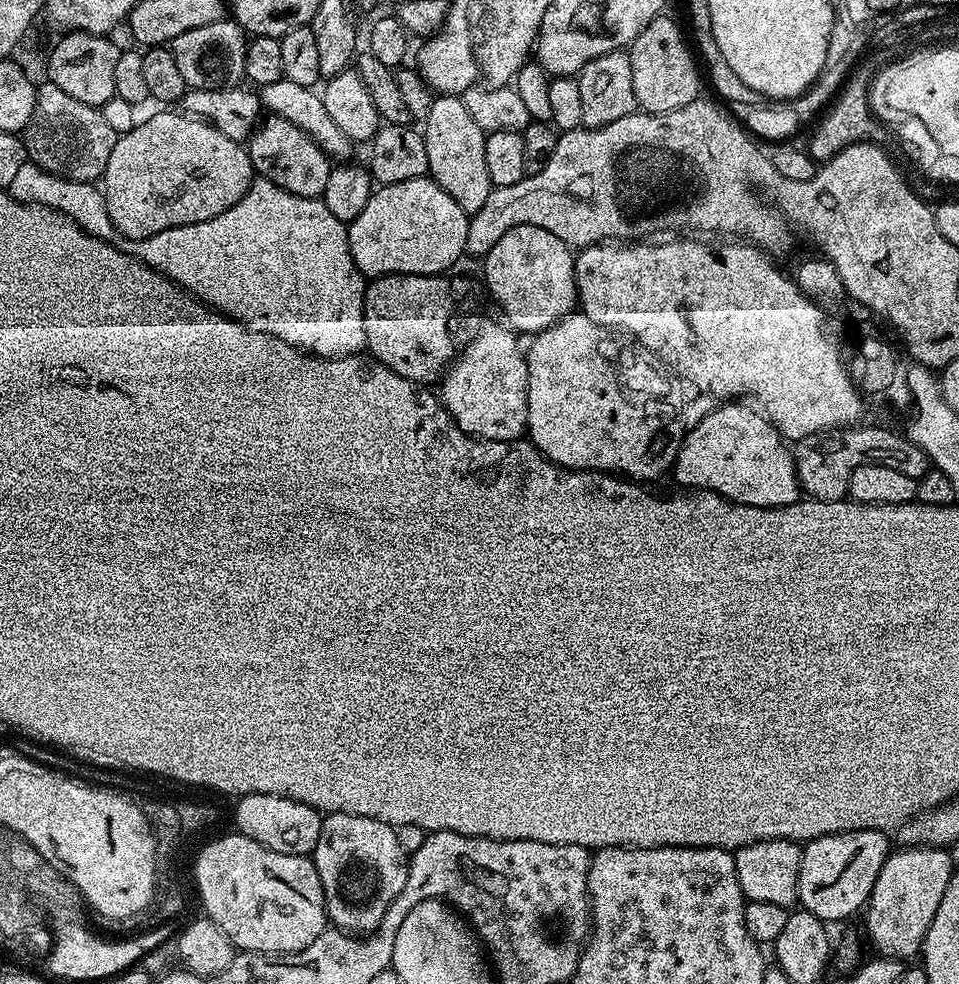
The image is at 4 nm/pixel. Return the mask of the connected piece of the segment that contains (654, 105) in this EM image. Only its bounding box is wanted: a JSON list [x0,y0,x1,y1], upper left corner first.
[627,14,701,114]

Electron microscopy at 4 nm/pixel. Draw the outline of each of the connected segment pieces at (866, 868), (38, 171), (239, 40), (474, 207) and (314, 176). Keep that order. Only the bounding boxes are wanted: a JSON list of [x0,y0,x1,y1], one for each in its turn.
[[798,828,890,922],[6,162,118,242],[170,18,248,88],[422,95,492,213],[246,115,333,198]]

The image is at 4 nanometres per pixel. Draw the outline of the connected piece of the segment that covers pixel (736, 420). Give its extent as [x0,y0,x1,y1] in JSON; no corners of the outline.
[674,402,802,508]

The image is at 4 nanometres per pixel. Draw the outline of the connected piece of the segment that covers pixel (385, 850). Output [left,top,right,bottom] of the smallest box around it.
[310,812,409,934]

